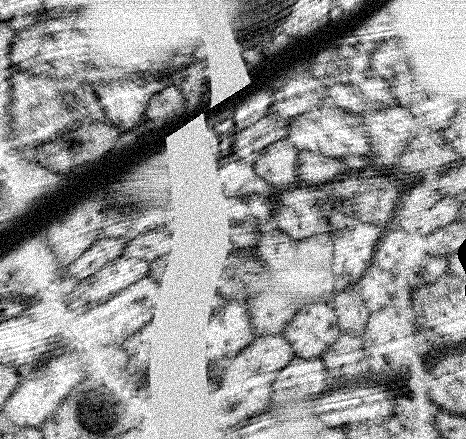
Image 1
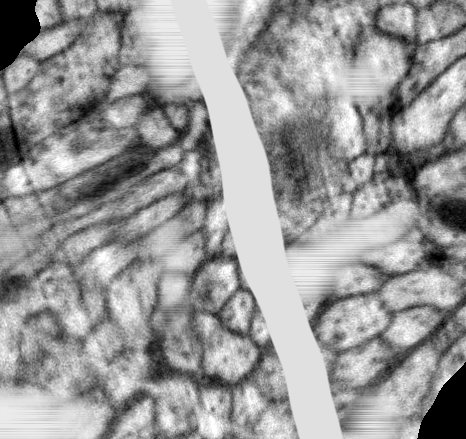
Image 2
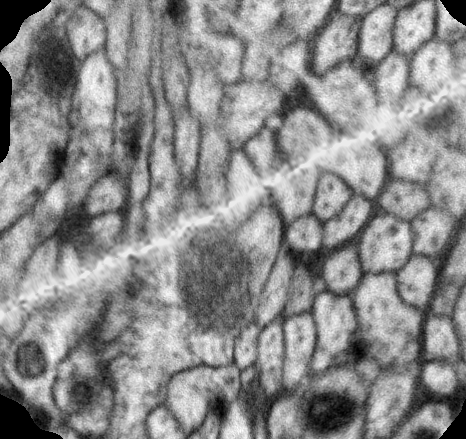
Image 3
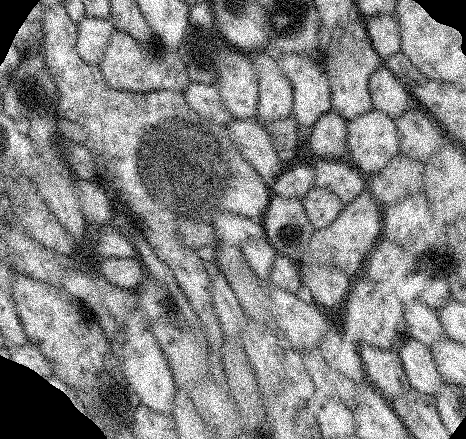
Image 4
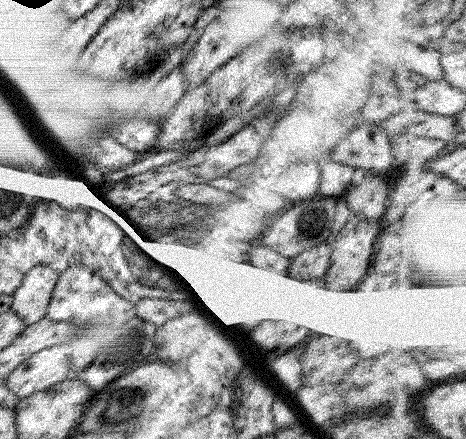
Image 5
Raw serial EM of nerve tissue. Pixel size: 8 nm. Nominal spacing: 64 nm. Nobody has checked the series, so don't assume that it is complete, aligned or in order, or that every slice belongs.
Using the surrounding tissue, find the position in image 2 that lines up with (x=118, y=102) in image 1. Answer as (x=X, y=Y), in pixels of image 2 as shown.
(x=130, y=75)

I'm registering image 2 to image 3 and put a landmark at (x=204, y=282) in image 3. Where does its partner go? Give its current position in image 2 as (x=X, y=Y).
(x=294, y=152)

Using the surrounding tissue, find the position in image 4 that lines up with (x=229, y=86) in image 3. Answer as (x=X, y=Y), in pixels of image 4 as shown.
(x=284, y=346)

